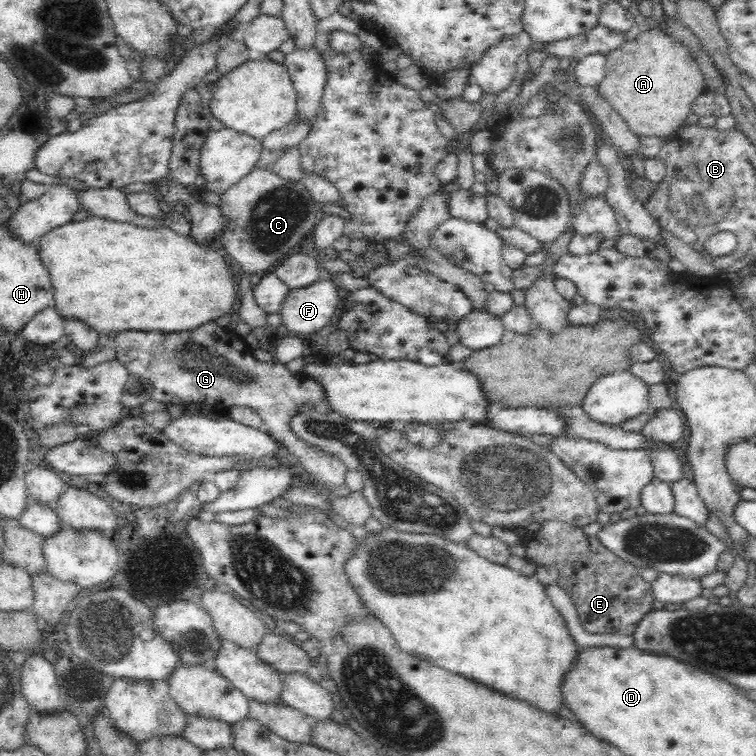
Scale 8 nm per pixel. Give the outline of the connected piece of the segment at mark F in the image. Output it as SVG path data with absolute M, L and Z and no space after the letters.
M324 277L306 285L306 287L290 289L284 298L281 310L278 312L282 320L281 325L288 331L296 333L296 336L321 334L327 327L330 327L330 320L341 304L340 297L340 290L336 289L334 284Z

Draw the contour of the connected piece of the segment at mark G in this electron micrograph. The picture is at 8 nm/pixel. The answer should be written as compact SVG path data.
M206 322L198 329L181 332L126 330L117 333L114 342L117 360L129 373L121 396L127 412L137 411L145 400L183 405L194 402L215 413L227 410L228 406L254 409L271 432L271 437L282 440L291 456L301 462L323 490L344 486L346 465L334 455L295 436L290 427L290 418L296 414L298 404L328 410L324 391L304 372L293 376L277 360L255 360L253 349L246 344L243 336L234 332L232 326L220 327L214 322Z

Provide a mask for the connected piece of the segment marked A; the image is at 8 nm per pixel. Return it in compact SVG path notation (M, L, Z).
M657 26L644 29L635 39L624 41L605 55L605 74L596 88L640 138L671 135L692 114L692 100L705 93L697 60L683 44Z

